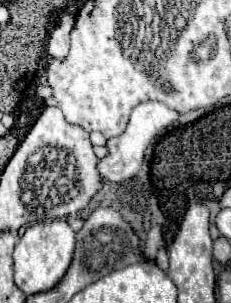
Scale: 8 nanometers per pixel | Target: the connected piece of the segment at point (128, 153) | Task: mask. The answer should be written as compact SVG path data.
M143 102L143 104L139 104L131 112L131 118L129 118L129 124L127 124L125 132L121 136L109 138L107 144L105 144L107 146L107 156L101 158L99 164L97 164L103 182L121 182L121 180L133 178L141 168L143 154L145 154L145 148L149 146L149 142L155 138L157 132L161 132L163 128L173 124L177 118L179 118L179 114L171 108L167 108L161 102Z

